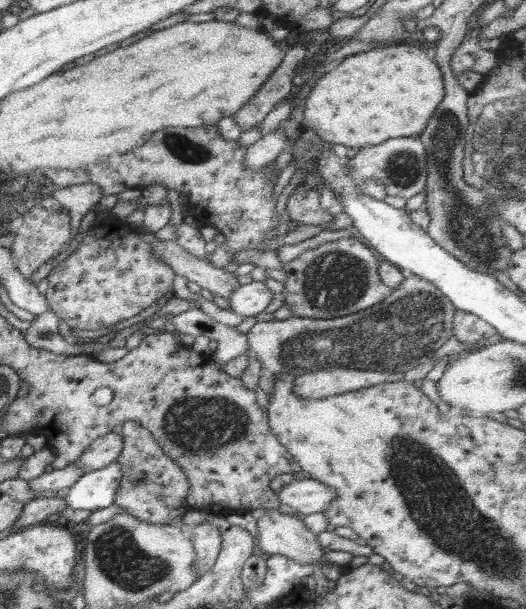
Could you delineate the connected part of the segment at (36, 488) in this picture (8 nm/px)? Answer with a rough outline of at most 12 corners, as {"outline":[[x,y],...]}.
{"outline":[[75,463],[28,482],[32,499],[66,493],[84,471]]}

